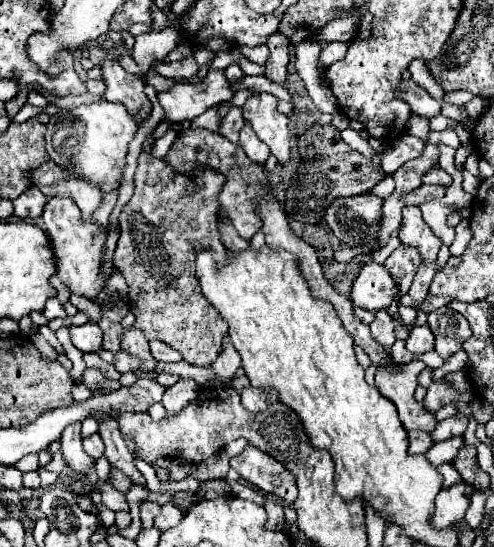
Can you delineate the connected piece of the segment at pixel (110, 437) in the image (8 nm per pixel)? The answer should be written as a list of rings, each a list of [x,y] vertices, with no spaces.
[[[94,410],[92,418],[100,424],[100,436],[102,436],[104,444],[106,444],[106,452],[104,454],[106,454],[108,462],[118,466],[126,476],[130,476],[134,484],[144,484],[144,476],[134,468],[132,454],[128,452],[128,448],[124,444],[124,438],[120,434],[118,422],[114,418],[110,418],[108,414],[100,412],[100,410]]]

